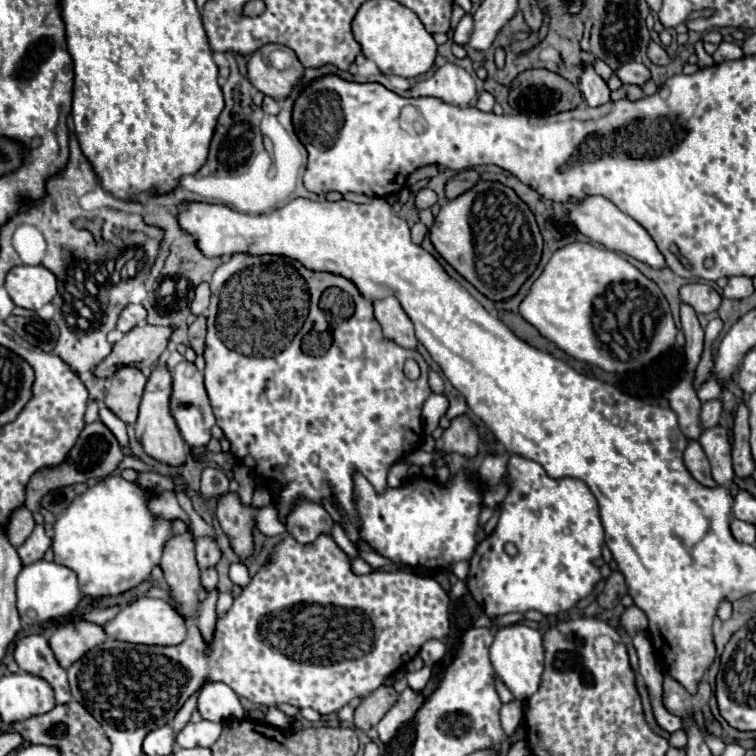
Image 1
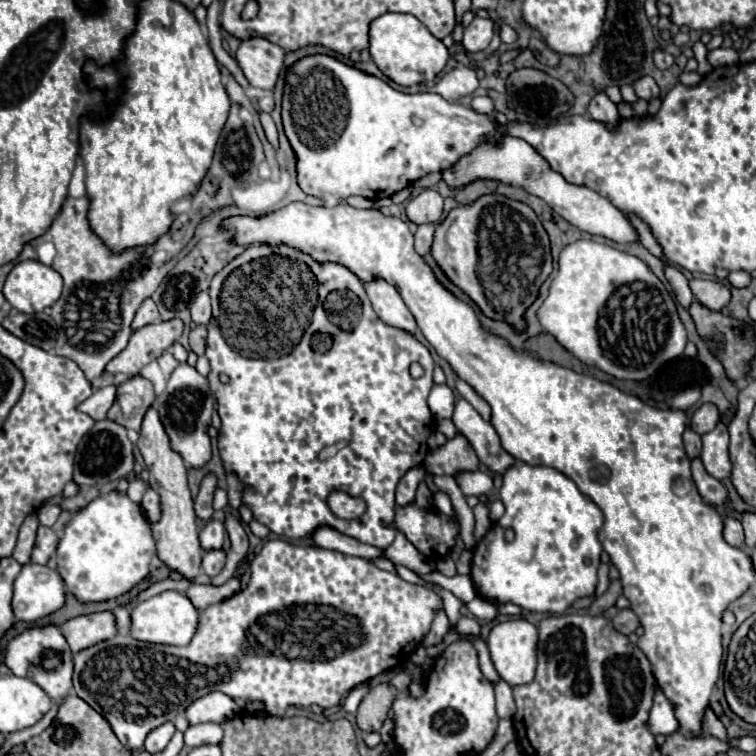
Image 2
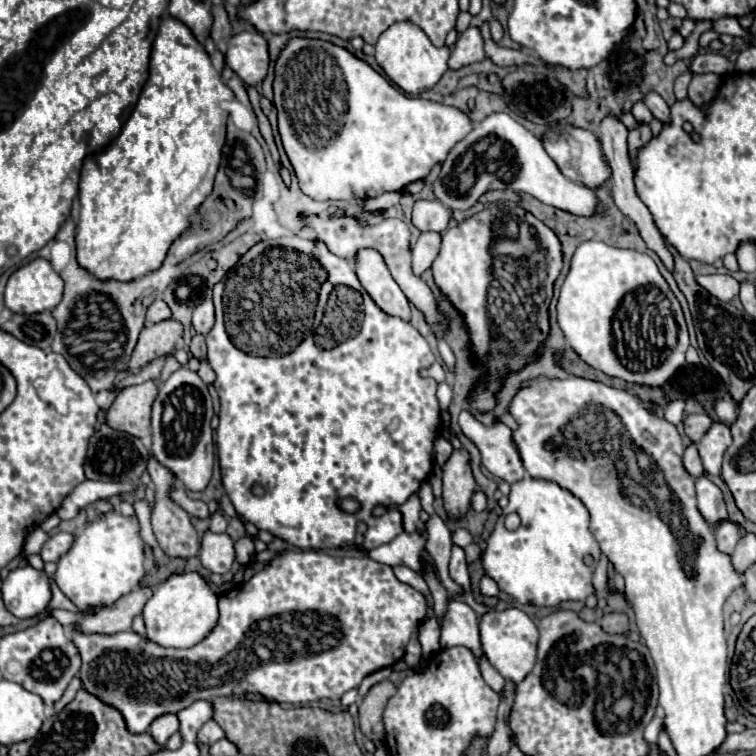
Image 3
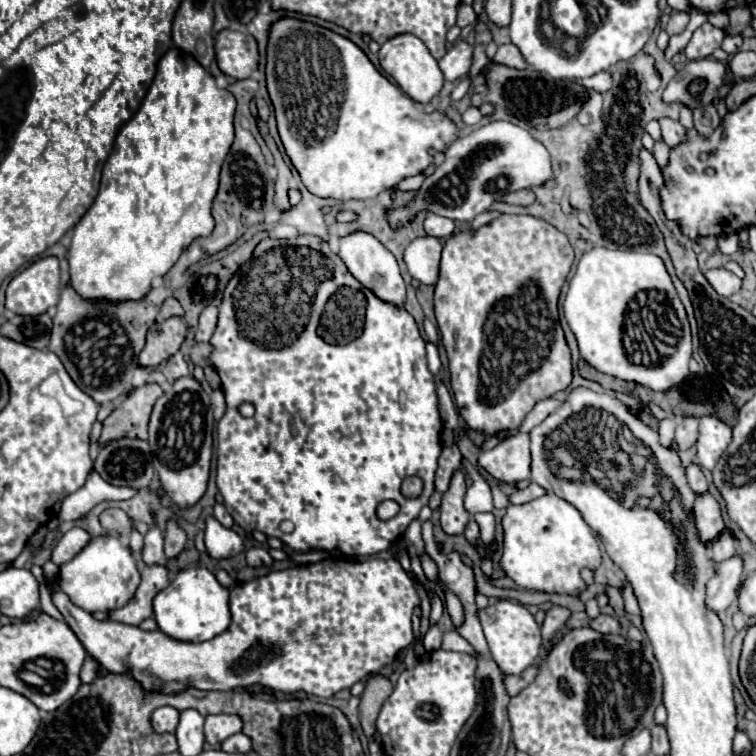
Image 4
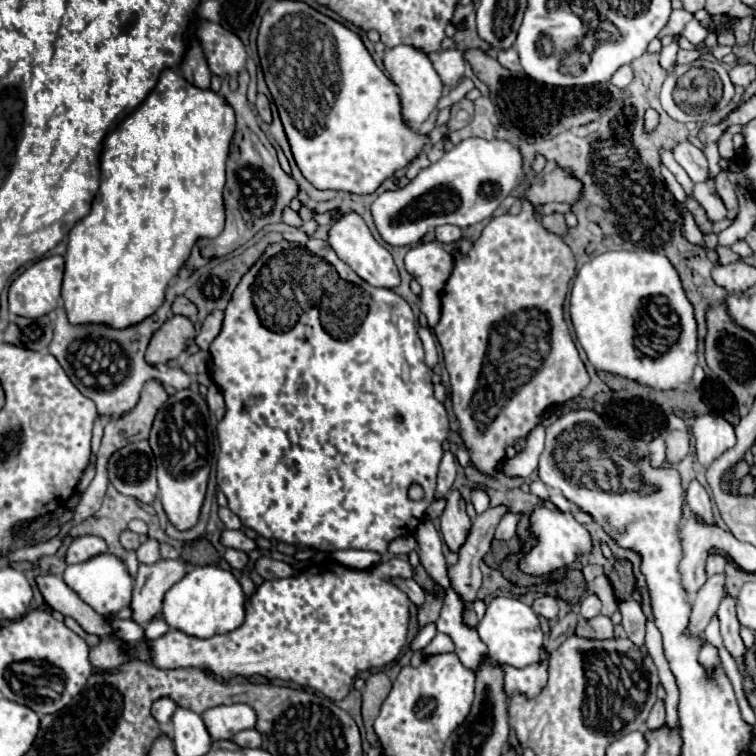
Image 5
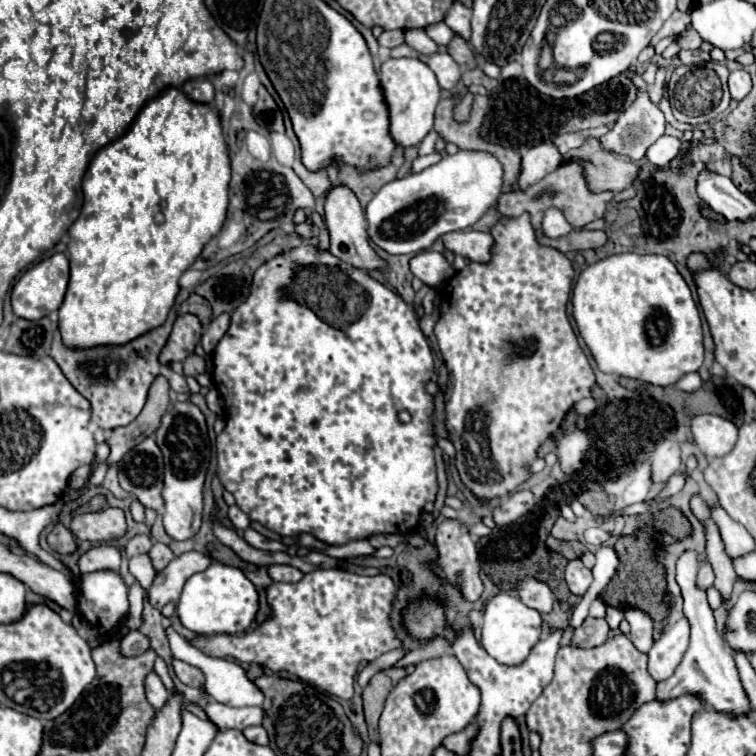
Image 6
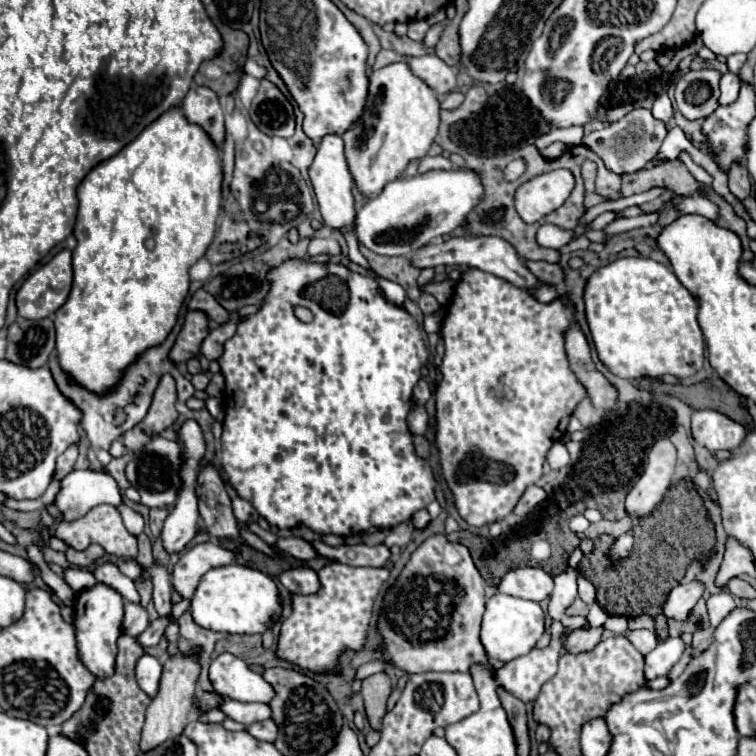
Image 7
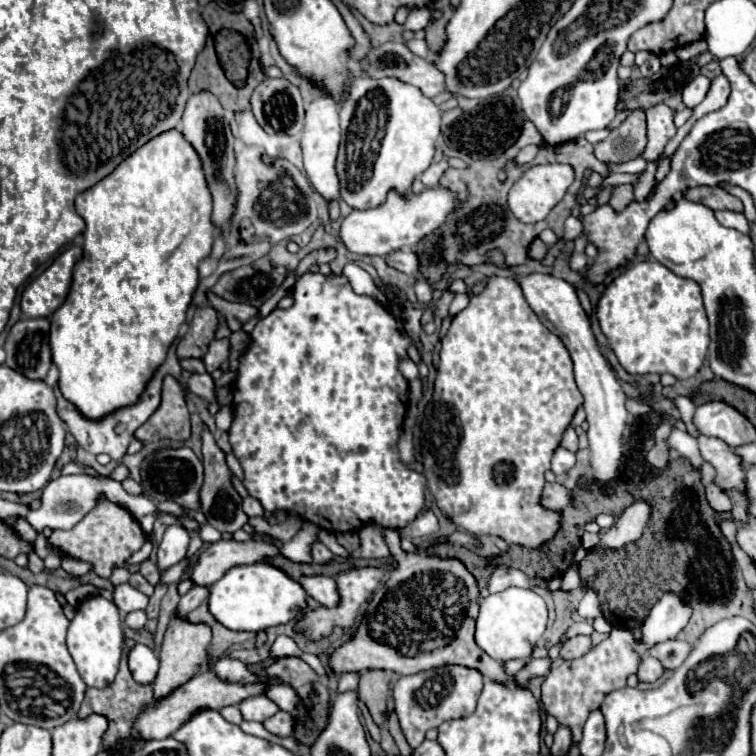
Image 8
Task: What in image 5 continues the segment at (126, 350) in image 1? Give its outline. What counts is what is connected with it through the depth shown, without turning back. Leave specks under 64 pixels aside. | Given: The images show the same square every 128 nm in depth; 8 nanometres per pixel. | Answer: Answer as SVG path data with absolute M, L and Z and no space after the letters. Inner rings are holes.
M186 316L168 318L152 336L146 352L148 364L166 364L168 360L176 360L184 350L186 342L194 338L194 326Z

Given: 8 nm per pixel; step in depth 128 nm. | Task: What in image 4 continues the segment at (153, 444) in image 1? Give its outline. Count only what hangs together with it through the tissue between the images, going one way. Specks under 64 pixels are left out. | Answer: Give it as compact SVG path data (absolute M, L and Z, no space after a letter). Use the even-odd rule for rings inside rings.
M168 520L166 532L164 532L164 554L166 554L166 558L178 556L186 546L188 546L186 532L174 520Z

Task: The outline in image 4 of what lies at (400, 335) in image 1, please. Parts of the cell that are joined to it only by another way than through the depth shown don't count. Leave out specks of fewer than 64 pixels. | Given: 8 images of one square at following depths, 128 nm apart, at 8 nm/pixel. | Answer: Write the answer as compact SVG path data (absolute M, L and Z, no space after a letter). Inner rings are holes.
M356 232L340 238L340 258L350 270L350 274L368 290L372 290L380 300L394 304L394 306L404 306L406 302L406 286L400 276L400 268L396 258L392 256L390 250L386 250L372 234L366 232Z

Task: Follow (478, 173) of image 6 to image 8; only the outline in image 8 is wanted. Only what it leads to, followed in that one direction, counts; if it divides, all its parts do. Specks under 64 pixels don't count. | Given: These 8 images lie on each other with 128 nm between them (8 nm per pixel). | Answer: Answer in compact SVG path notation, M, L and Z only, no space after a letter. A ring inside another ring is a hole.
M444 186L426 188L420 194L398 194L396 190L388 192L386 202L368 208L368 210L352 210L348 218L342 220L340 240L354 254L370 254L370 256L386 256L402 248L414 248L424 236L430 236L440 224L444 224L446 216L458 208L458 196Z

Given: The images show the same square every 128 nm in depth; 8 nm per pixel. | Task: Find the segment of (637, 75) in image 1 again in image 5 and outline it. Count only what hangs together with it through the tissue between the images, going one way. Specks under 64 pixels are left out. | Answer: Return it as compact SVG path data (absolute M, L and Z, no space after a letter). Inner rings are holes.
M684 140L684 142L678 142L674 146L672 154L674 154L674 160L688 172L692 182L706 180L706 176L708 176L708 162L706 162L704 152L698 146L694 146L692 142Z

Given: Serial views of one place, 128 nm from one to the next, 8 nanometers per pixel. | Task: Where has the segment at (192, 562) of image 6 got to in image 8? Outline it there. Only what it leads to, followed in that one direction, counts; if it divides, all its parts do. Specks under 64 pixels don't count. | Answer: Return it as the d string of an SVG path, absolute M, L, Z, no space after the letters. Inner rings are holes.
M218 540L198 556L198 562L192 566L190 580L196 586L210 586L216 580L220 580L220 576L228 568L262 562L262 558L266 556L278 556L278 548L262 540Z

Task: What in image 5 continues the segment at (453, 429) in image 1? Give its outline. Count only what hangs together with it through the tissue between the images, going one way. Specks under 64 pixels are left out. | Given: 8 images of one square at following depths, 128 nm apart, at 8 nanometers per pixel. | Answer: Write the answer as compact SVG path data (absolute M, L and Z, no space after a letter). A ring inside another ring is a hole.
M450 490L448 498L446 498L446 508L440 516L442 520L442 536L448 544L450 550L458 550L470 530L470 518L466 514L466 500L462 498L462 494L458 490Z

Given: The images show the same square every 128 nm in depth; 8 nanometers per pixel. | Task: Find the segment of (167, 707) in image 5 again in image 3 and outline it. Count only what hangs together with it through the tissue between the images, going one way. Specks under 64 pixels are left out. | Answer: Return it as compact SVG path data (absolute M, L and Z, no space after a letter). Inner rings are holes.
M164 714L164 716L156 718L150 726L150 734L152 734L154 742L160 746L164 746L174 732L178 732L178 718L174 714Z

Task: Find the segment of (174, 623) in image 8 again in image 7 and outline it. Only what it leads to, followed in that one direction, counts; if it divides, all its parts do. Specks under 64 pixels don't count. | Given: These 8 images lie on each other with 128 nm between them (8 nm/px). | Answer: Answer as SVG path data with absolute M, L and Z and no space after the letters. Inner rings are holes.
M196 650L188 656L178 654L168 660L162 660L162 666L164 666L164 672L162 672L162 680L160 680L160 690L158 690L156 698L152 698L152 704L146 710L146 722L144 722L142 740L140 740L142 754L156 748L156 744L164 744L164 740L180 736L182 730L186 728L186 724L196 720L194 704L192 704L194 694L196 694L198 674L200 674L200 664L196 662Z

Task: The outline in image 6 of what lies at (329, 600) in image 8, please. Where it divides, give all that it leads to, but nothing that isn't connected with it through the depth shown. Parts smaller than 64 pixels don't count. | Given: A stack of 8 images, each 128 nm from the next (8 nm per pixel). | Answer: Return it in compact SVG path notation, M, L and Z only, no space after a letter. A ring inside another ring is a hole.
M272 564L268 566L268 576L276 582L298 582L304 574L294 568L294 566L286 566L286 564Z

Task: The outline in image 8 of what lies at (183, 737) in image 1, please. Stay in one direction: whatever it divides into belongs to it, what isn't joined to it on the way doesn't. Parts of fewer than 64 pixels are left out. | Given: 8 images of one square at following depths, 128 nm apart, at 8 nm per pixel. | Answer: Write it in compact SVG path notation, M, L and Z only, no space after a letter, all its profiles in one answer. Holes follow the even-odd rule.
M250 696L248 700L240 702L240 712L242 712L244 720L264 722L266 718L270 718L278 712L278 706L272 700L268 700L266 696Z

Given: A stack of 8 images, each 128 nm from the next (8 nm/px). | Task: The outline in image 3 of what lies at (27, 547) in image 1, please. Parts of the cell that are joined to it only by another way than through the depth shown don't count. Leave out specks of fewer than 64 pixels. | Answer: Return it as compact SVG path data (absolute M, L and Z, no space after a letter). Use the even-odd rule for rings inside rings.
M58 532L58 534L50 536L50 538L44 542L44 546L42 546L42 550L40 550L40 558L42 558L44 562L58 562L60 556L64 556L64 554L70 550L70 546L72 546L72 534L68 534L68 532Z

